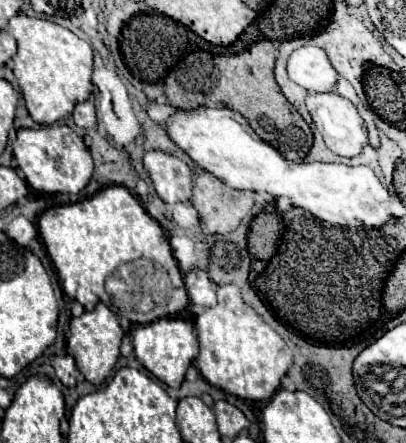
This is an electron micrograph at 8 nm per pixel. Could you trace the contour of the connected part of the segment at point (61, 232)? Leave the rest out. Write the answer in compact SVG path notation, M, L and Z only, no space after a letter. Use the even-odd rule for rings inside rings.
M106 186L94 196L66 206L44 210L38 218L38 230L42 242L56 266L64 292L78 300L86 310L92 310L104 294L104 280L124 262L148 258L160 262L170 274L174 294L168 302L168 314L176 314L188 306L184 290L184 278L178 262L172 256L172 248L160 224L140 206L140 202L124 186Z

